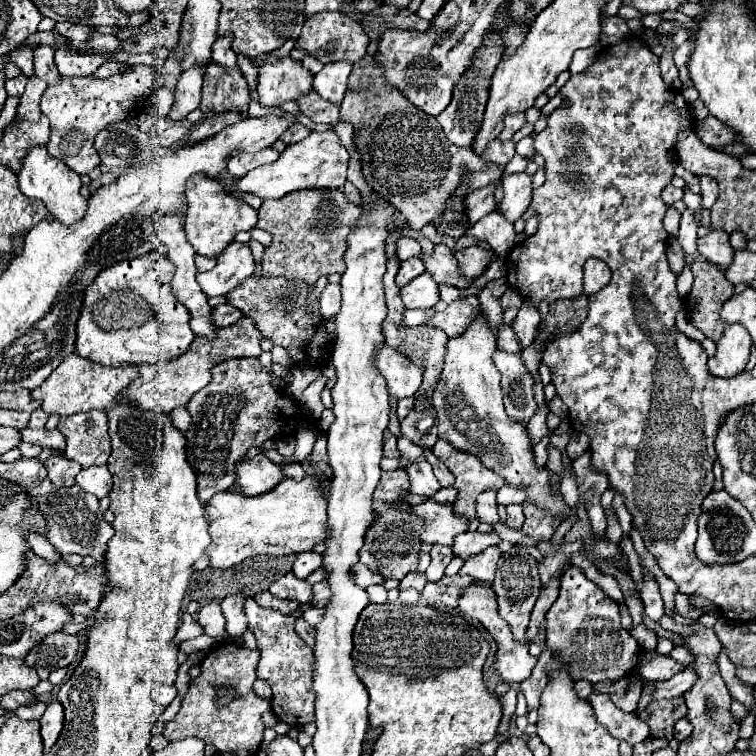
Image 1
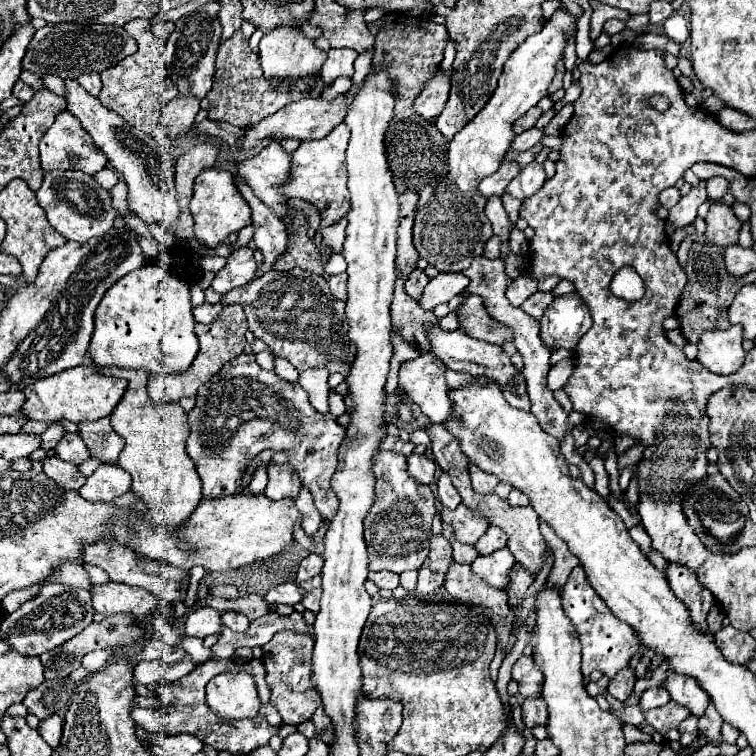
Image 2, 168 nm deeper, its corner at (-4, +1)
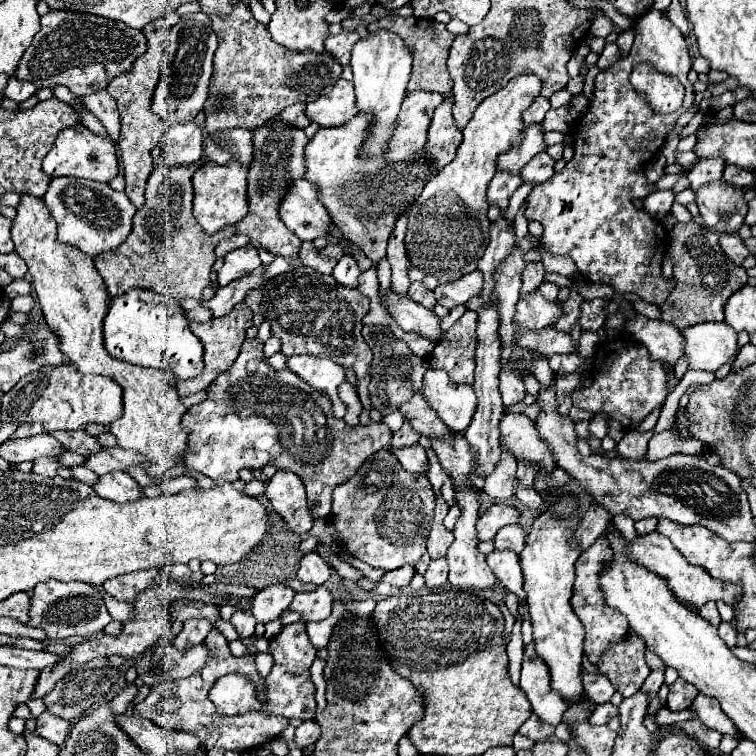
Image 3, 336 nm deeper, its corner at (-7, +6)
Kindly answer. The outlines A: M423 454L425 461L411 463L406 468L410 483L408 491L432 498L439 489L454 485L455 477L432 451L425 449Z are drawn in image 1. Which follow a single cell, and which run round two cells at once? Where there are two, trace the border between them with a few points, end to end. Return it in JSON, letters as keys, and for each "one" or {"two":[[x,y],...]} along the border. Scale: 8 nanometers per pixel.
{"A":{"two":[[425,460],[429,463],[434,477],[442,487]]}}

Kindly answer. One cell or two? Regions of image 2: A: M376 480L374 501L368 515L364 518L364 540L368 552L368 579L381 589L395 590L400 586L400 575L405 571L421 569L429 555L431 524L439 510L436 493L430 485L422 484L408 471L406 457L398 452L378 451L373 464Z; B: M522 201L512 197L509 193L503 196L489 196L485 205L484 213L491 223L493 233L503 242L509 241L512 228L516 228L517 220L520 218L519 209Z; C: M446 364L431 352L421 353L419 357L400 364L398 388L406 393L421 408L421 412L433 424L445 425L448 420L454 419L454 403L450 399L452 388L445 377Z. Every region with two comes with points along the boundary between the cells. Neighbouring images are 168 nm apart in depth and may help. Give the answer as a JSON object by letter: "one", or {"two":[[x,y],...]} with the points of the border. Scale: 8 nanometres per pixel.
{"A":{"two":[[368,571],[386,569],[399,575]]},"B":{"two":[[502,197],[501,201],[509,220],[510,229]]},"C":"one"}

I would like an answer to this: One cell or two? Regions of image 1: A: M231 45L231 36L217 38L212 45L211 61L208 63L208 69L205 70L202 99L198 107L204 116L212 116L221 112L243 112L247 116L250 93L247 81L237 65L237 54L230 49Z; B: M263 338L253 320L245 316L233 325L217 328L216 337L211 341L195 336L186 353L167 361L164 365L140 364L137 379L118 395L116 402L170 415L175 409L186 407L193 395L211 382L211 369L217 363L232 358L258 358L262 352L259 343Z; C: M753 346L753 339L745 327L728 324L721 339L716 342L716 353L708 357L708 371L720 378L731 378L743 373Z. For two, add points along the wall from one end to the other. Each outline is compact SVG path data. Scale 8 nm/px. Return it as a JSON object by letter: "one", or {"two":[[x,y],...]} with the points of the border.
{"A":{"two":[[211,61],[216,62],[225,69],[238,70]]},"B":"one","C":"one"}

